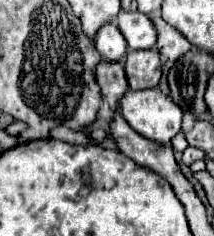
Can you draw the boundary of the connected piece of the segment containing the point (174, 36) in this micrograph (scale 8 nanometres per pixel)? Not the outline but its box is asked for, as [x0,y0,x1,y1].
[153,18,191,62]

